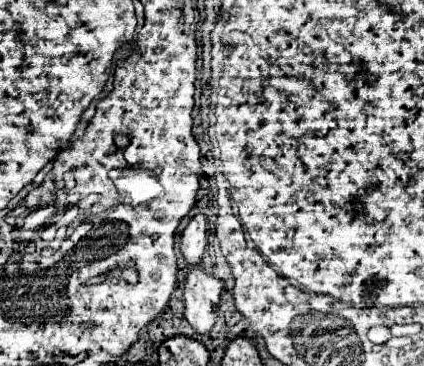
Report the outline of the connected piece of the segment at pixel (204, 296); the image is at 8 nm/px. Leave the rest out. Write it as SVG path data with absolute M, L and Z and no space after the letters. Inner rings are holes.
M194 267L184 285L184 317L196 333L210 333L220 303L224 281L208 275L204 269Z

